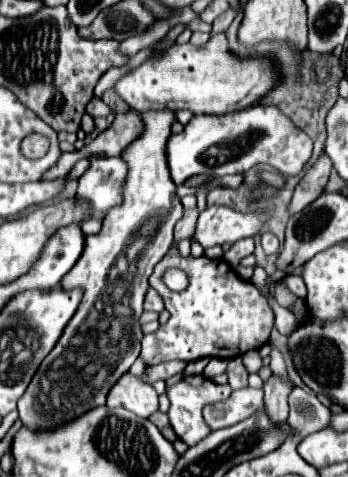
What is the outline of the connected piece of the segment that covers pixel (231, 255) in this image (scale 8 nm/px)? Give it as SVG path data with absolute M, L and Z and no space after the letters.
M248 237L248 239L240 239L240 241L236 241L236 243L224 253L224 261L228 261L228 265L236 267L242 257L252 255L252 253L254 253L254 239L250 239L250 237Z

